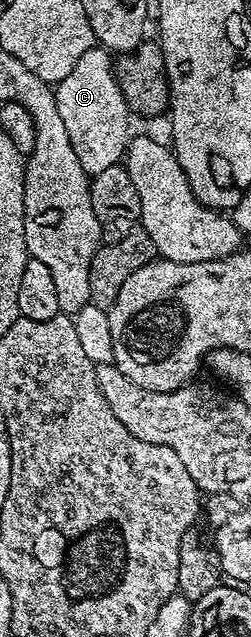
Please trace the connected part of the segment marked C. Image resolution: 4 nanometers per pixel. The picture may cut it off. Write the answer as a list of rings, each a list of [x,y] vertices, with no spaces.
[[[93,47],[86,51],[72,71],[58,82],[54,94],[68,139],[76,150],[76,159],[80,159],[80,167],[84,167],[88,175],[104,171],[125,158],[126,146],[130,144],[132,136],[132,110],[118,86],[116,61],[109,49]]]

